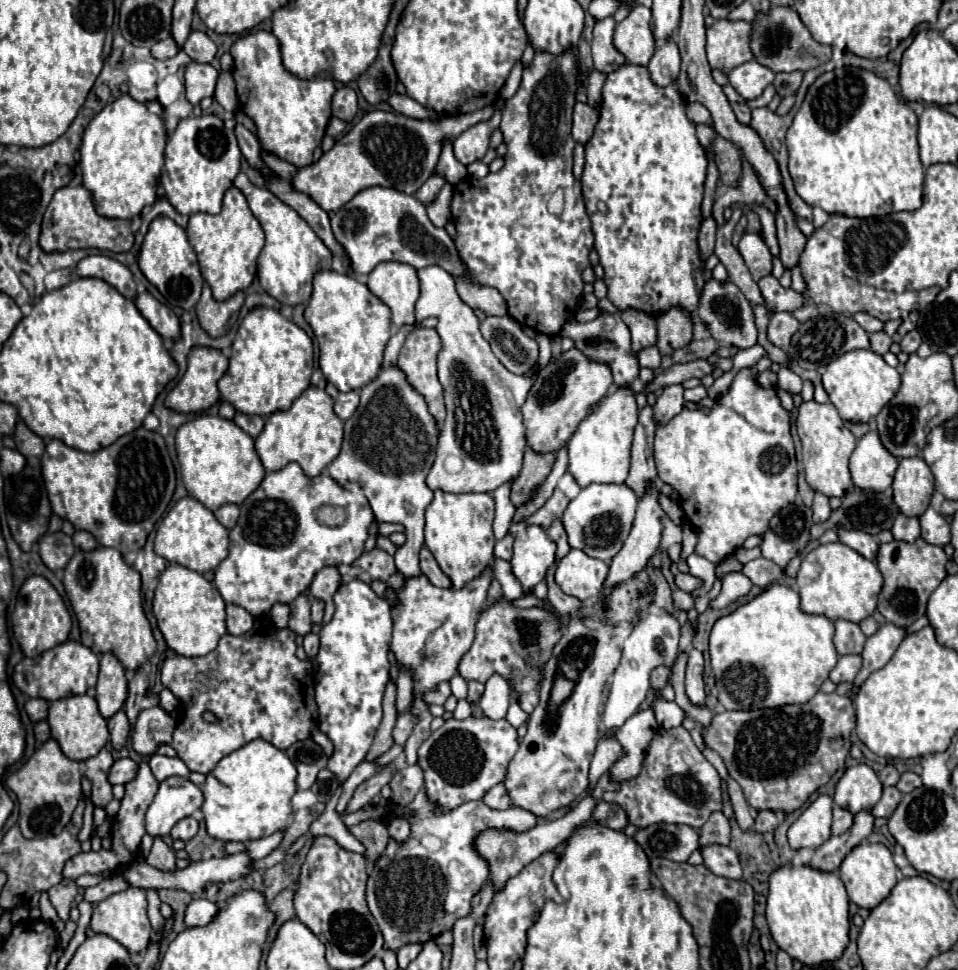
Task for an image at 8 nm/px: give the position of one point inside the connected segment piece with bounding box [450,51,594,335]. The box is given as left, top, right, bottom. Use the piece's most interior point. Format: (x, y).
(505, 236)

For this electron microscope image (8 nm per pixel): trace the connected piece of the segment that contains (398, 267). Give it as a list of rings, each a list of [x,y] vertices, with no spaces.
[[[380,263],[368,275],[368,289],[382,299],[392,309],[392,323],[394,327],[412,325],[412,329],[432,327],[437,319],[428,318],[416,321],[414,317],[414,303],[418,299],[418,277],[416,269],[404,263]]]

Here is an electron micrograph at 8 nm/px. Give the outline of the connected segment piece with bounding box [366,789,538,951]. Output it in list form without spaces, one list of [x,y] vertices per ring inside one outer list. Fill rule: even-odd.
[[[420,789],[408,805],[414,813],[412,833],[408,841],[398,843],[390,839],[386,851],[376,861],[368,875],[366,899],[384,935],[384,949],[398,951],[408,943],[426,943],[436,935],[452,929],[456,919],[472,911],[472,897],[488,879],[488,863],[472,849],[472,839],[488,827],[526,831],[536,825],[536,815],[522,807],[508,807],[504,811],[490,809],[482,801],[468,801],[460,807],[442,813]],[[434,837],[434,847],[424,847],[422,841]]]

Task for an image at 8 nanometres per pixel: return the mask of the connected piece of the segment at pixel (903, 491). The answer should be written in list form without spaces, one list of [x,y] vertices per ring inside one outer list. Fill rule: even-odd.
[[[922,457],[902,459],[894,475],[894,503],[908,517],[920,517],[930,505],[934,477]]]

